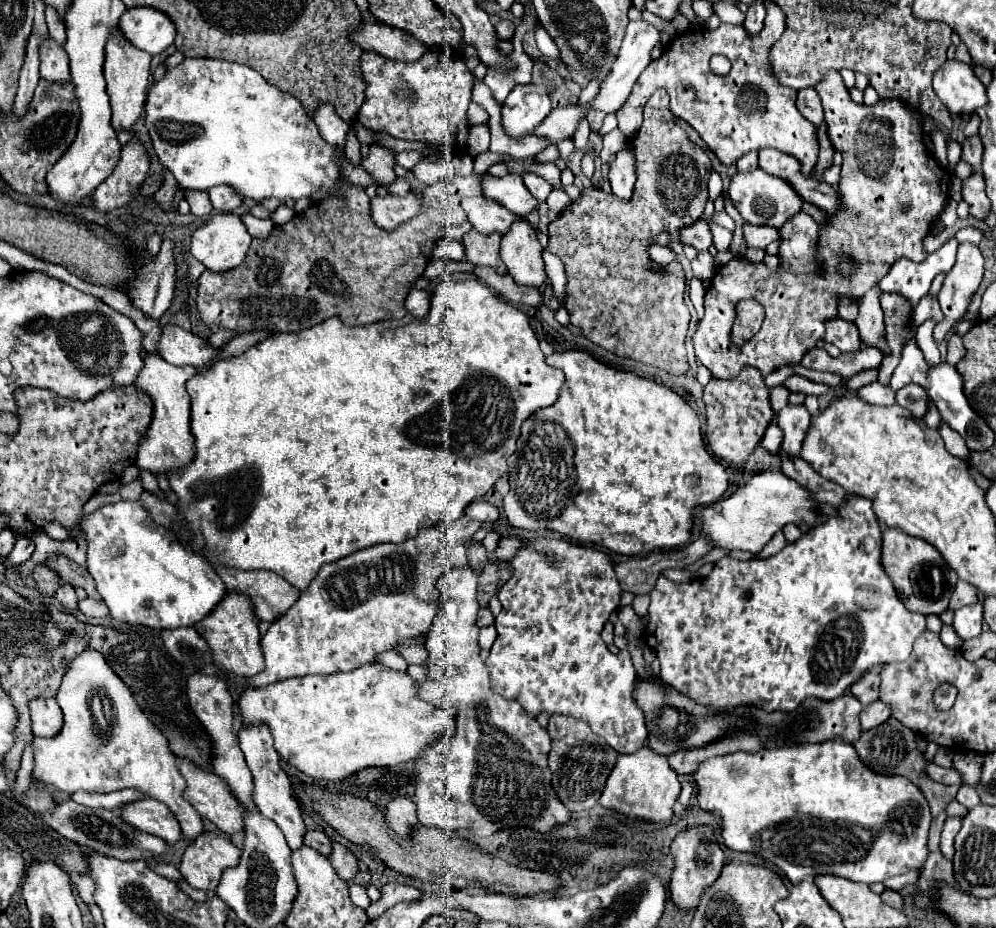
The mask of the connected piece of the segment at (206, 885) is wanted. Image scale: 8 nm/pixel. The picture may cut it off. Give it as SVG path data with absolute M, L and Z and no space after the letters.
M212 832L200 834L184 852L180 874L196 890L216 890L224 868L238 866L240 850Z

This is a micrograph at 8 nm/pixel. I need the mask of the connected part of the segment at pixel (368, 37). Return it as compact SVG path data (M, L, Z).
M364 22L360 32L354 32L354 36L350 38L364 50L374 50L384 58L400 60L406 64L418 60L426 52L426 44L422 44L414 36L406 34L400 28L392 28L378 22Z

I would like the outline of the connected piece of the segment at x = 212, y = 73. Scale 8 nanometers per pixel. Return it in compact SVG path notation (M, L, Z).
M184 58L184 62L180 62L176 68L168 70L164 74L164 78L160 82L156 82L150 90L148 90L148 98L146 98L146 118L144 118L144 126L148 130L148 136L152 140L152 148L154 152L158 154L162 166L166 166L168 170L172 170L172 174L176 176L178 184L182 188L192 188L192 190L210 190L214 186L220 186L220 184L226 184L226 186L232 186L244 200L254 200L254 202L260 202L260 200L266 200L266 198L278 198L278 200L300 200L300 198L312 198L314 192L322 192L324 198L330 198L330 196L340 196L340 186L342 186L342 162L346 160L346 154L344 154L344 148L338 148L338 146L332 146L328 144L326 140L322 140L314 120L310 116L306 116L306 108L302 108L302 104L282 92L280 88L274 88L272 84L268 84L256 70L248 68L248 66L242 66L238 62L226 62L226 60L212 60L212 58Z

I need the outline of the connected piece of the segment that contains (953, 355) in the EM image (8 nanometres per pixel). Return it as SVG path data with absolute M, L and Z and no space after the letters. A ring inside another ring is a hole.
M953 334L948 340L946 361L956 365L966 354L966 349L961 336Z

